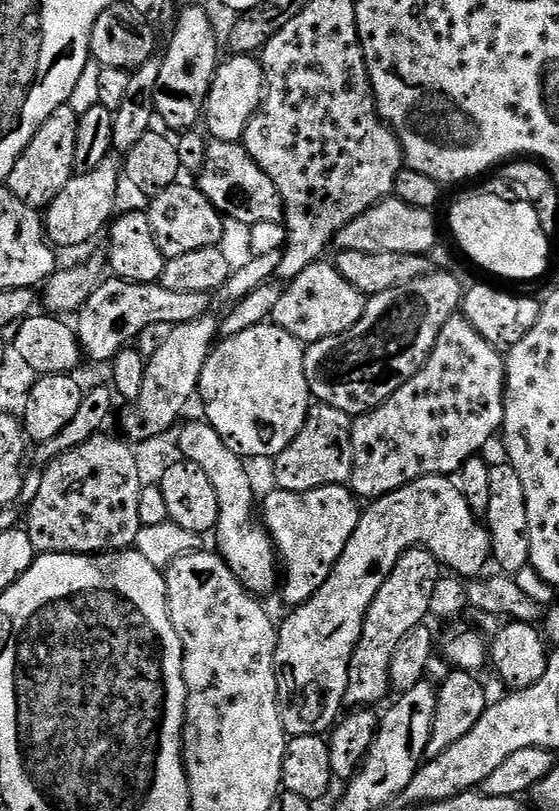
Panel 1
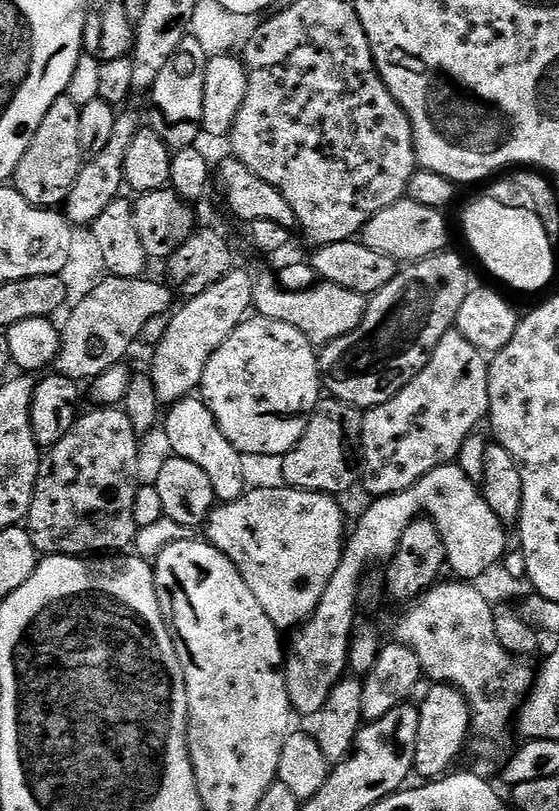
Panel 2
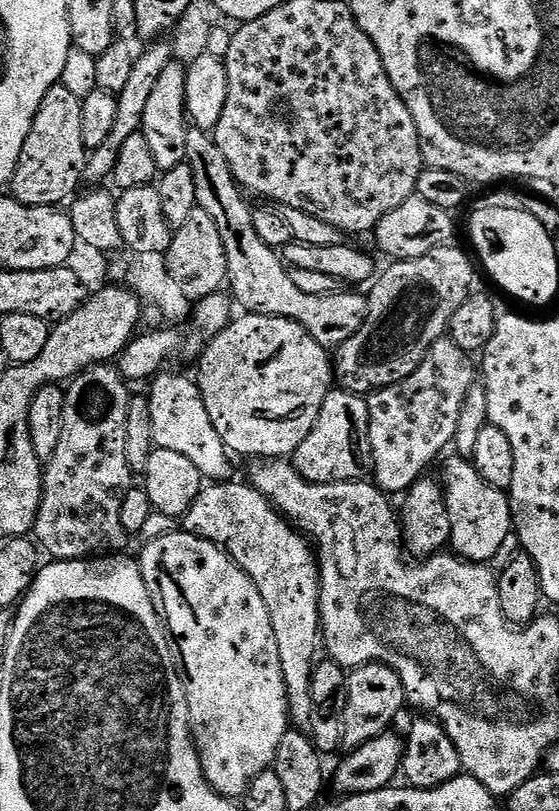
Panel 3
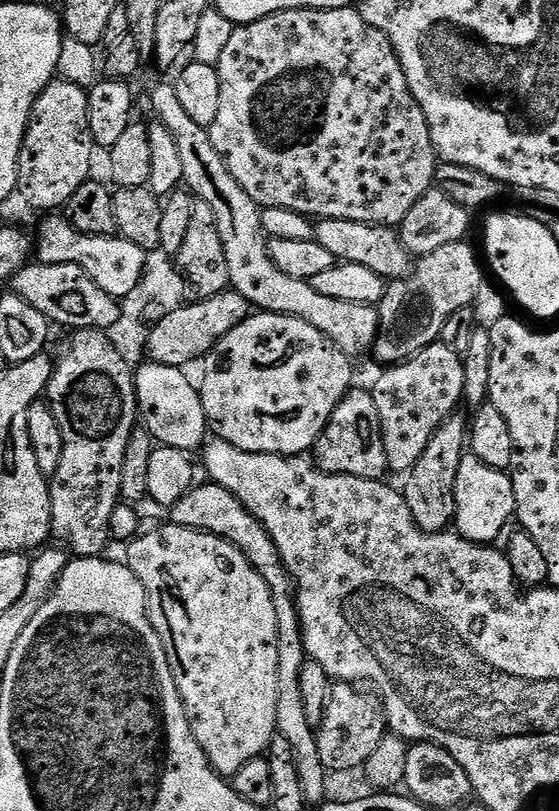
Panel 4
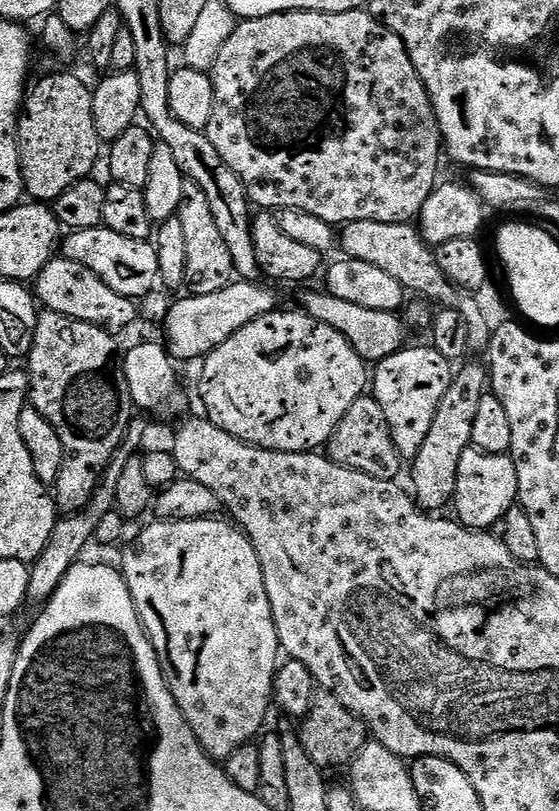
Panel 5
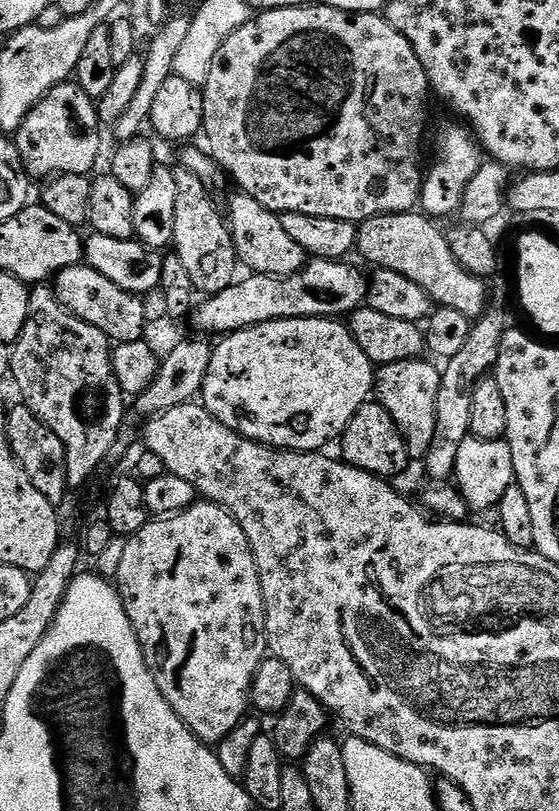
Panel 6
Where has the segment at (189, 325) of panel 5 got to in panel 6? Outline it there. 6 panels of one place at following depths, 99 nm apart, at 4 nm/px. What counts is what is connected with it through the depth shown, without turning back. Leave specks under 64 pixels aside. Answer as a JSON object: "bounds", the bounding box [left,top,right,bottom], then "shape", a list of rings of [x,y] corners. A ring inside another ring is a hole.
{"bounds":[190,259,368,338],"shape":[[[309,259],[302,270],[298,270],[289,276],[257,276],[248,274],[237,279],[226,290],[218,294],[201,299],[195,305],[191,313],[190,322],[197,328],[197,333],[213,332],[216,338],[223,337],[230,332],[237,332],[250,326],[258,326],[262,322],[271,320],[285,320],[286,318],[306,318],[307,316],[323,316],[325,318],[344,318],[356,311],[368,299],[365,273],[358,269],[351,268],[348,262],[339,260],[318,260]]]}

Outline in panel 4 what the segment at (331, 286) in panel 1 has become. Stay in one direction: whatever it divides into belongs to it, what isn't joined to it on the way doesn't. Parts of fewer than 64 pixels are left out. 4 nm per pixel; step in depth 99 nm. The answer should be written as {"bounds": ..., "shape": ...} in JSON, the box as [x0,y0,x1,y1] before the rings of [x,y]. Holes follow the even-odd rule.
{"bounds":[152,83,381,358],"shape":[[[175,83],[153,86],[152,108],[160,115],[157,116],[159,123],[170,130],[178,146],[184,184],[193,197],[210,202],[210,210],[214,210],[214,218],[218,218],[218,234],[222,234],[222,250],[226,250],[231,291],[242,294],[253,309],[310,322],[314,330],[322,330],[322,334],[326,334],[326,338],[337,344],[349,358],[357,358],[363,352],[371,353],[381,329],[379,311],[370,304],[342,302],[339,298],[318,294],[311,282],[290,278],[290,274],[282,274],[282,270],[274,266],[274,258],[270,258],[268,253],[269,237],[265,236],[260,221],[260,205],[252,201],[250,194],[246,194],[238,182],[234,182],[234,174],[230,174],[222,154],[218,154],[218,150],[214,150],[214,142],[210,142],[208,129],[198,126],[198,122],[186,114]]]}

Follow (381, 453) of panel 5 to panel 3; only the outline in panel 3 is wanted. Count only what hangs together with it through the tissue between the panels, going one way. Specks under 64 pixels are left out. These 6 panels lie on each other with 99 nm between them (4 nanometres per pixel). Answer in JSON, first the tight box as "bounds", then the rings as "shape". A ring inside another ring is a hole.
{"bounds":[290,390,374,484],"shape":[[[334,390],[324,403],[324,411],[314,431],[304,440],[302,446],[296,448],[290,463],[293,468],[315,484],[333,484],[334,482],[354,482],[368,480],[374,472],[374,450],[372,449],[372,413],[373,405],[367,404],[363,395],[347,390]]]}

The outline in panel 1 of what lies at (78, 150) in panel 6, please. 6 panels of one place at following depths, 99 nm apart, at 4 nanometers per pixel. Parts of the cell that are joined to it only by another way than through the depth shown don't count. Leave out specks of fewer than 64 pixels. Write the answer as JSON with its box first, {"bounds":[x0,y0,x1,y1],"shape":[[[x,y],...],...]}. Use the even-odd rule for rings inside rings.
{"bounds":[6,103,78,210],"shape":[[[68,103],[63,104],[46,122],[42,122],[40,129],[30,138],[26,150],[14,162],[14,170],[10,170],[6,187],[13,192],[16,199],[37,210],[47,209],[49,204],[62,194],[62,186],[70,182],[70,178],[77,171],[74,158],[74,146],[78,142],[78,113]]]}

